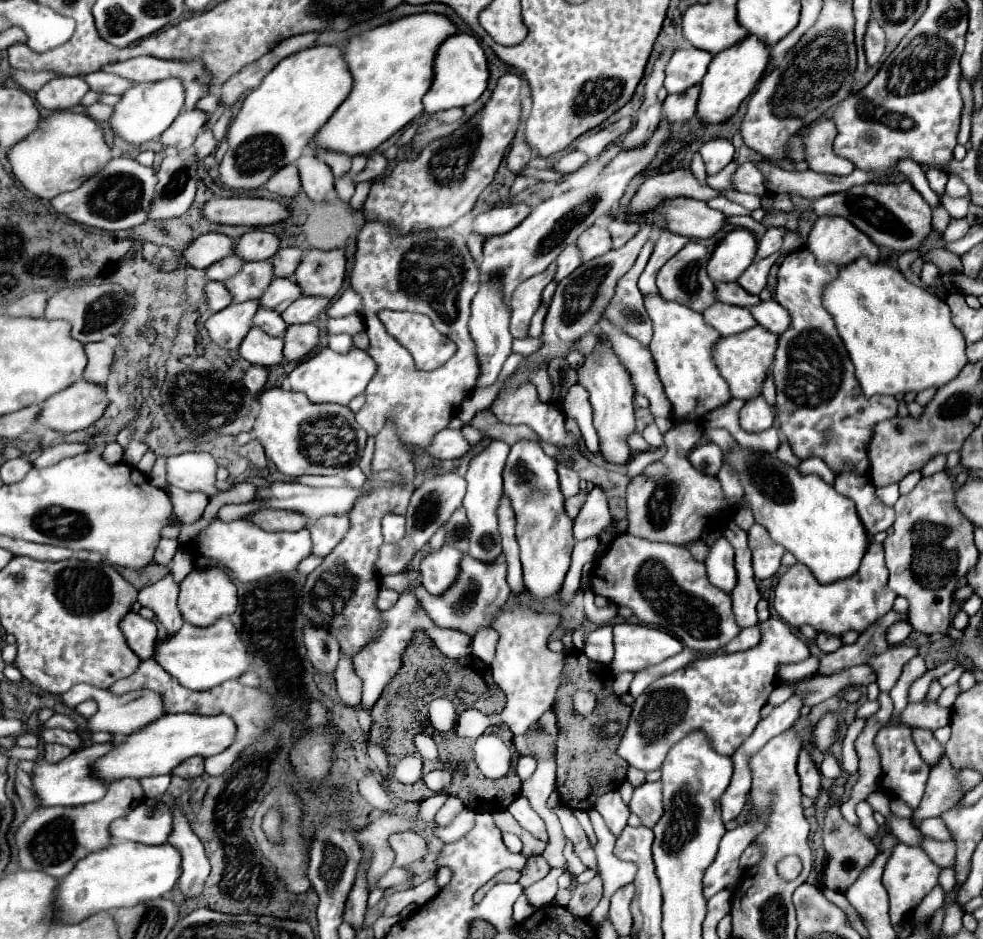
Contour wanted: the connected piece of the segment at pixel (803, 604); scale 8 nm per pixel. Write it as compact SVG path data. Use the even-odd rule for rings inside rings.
M871 541L867 545L859 571L833 583L819 583L809 567L805 567L803 563L795 563L793 567L789 567L774 589L773 607L779 617L793 629L799 629L801 625L811 625L815 631L825 631L839 637L847 631L863 633L893 607L895 595L887 587L887 577L889 573L885 567L883 545Z

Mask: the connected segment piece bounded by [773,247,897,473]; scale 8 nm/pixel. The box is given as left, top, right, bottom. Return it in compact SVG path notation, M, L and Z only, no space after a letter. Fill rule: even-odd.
M801 247L785 255L779 267L777 303L791 315L791 325L777 339L773 359L773 375L777 387L779 431L789 439L799 459L819 457L835 473L851 463L857 473L867 473L867 441L879 421L897 415L897 399L889 395L865 397L857 379L849 353L835 329L833 317L821 305L821 291L827 281L837 277L835 263L821 265L815 255Z

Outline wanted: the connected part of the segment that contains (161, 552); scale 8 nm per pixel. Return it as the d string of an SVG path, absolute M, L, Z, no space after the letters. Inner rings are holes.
M161 539L159 547L157 547L155 563L159 563L159 565L169 565L169 563L173 561L173 557L175 557L177 549L179 549L177 539Z

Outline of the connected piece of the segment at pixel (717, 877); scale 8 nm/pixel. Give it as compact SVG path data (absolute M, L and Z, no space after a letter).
M767 813L761 815L757 821L745 823L741 827L725 833L713 863L705 869L705 875L703 875L705 899L711 899L717 891L727 889L729 885L737 883L737 879L741 875L739 857L751 845L757 831L761 831L761 827L765 825L765 819L767 819Z

